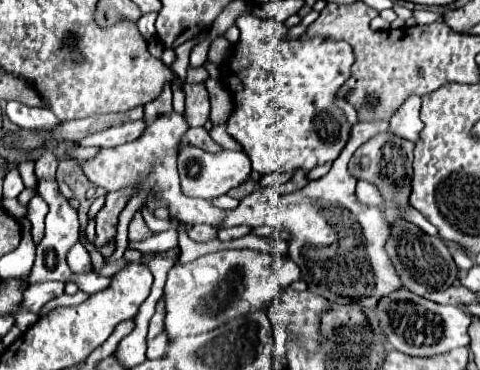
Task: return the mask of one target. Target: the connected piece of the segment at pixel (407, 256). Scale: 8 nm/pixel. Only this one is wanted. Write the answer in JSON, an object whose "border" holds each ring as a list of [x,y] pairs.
{"border":[[[395,221],[391,225],[391,235],[385,243],[385,251],[391,257],[391,263],[397,271],[403,287],[417,295],[427,295],[427,293],[433,293],[439,289],[447,289],[455,281],[457,265],[453,263],[447,245],[437,237],[429,237],[413,223]]]}

